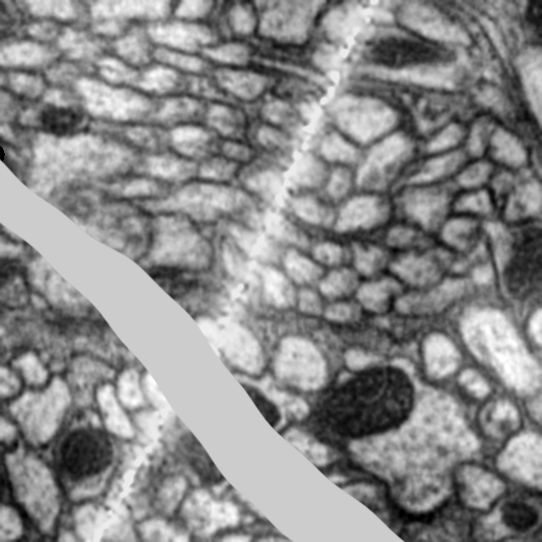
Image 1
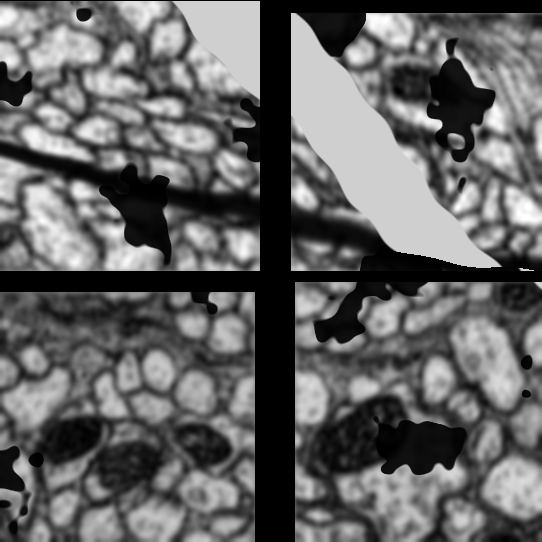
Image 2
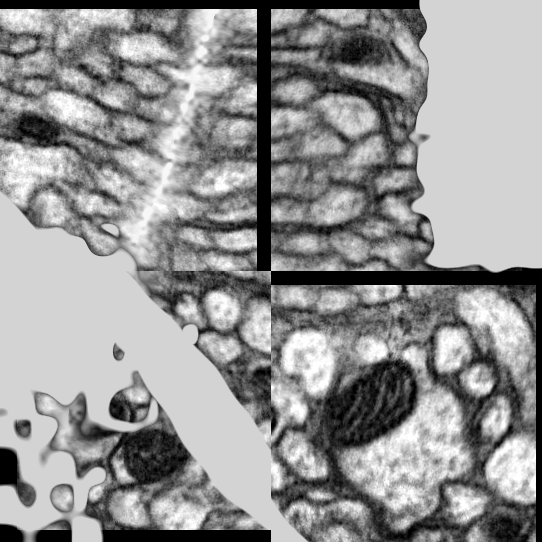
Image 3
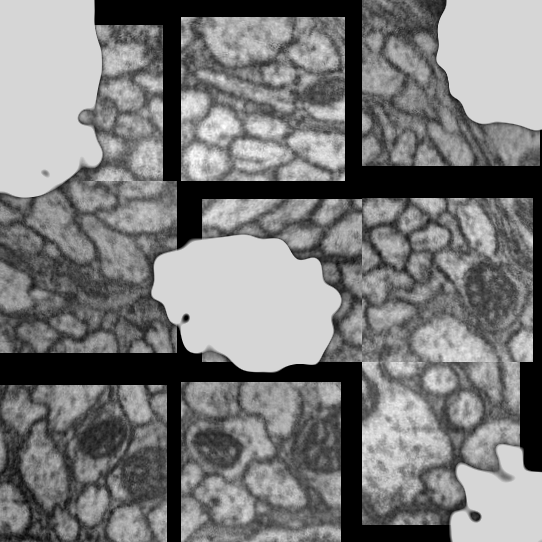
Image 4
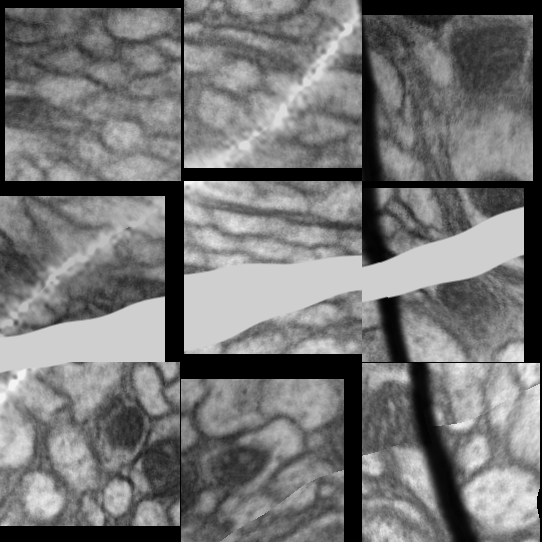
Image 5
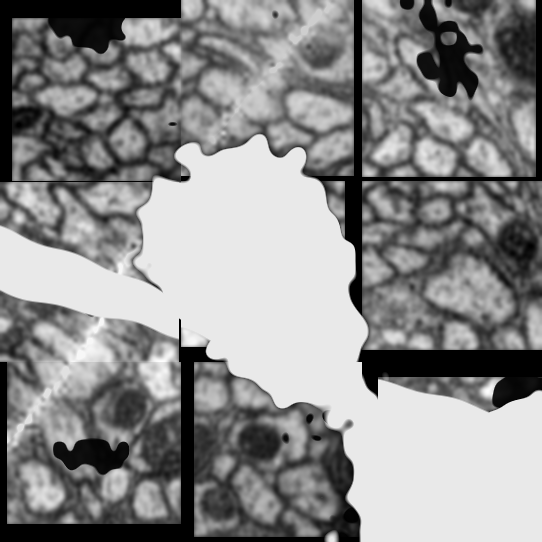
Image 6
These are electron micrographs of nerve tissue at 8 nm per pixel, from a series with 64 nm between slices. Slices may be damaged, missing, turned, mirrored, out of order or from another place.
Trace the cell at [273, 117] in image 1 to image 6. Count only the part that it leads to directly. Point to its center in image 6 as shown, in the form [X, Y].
[219, 85]

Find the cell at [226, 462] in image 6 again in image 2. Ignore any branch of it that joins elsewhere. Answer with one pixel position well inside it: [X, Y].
[170, 472]

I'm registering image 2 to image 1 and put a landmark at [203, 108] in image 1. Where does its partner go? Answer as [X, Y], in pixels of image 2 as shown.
[154, 163]

